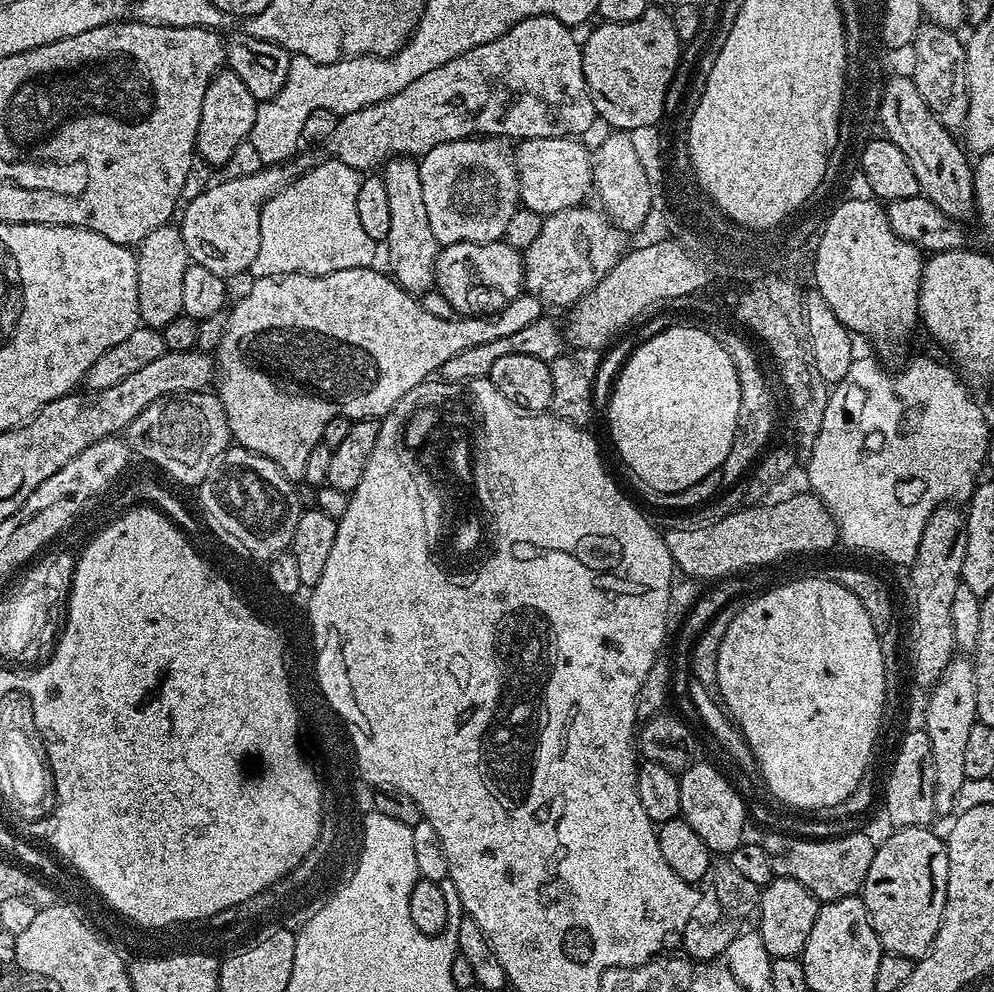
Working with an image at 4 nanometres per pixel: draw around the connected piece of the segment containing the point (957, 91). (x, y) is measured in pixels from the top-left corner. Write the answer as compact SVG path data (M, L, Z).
M931 22L921 23L916 39L910 45L912 69L910 75L922 102L930 106L930 114L942 122L949 132L956 134L963 129L968 113L968 53L957 33Z

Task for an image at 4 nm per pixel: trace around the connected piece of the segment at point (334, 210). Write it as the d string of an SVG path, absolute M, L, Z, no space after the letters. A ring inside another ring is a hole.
M328 158L265 202L258 254L254 254L251 275L273 276L297 272L325 276L338 270L373 267L377 263L375 260L378 244L370 238L370 234L360 232L360 240L344 240L348 236L344 216L353 215L356 198L357 181L352 180L352 176L354 170L350 166L346 166L341 160ZM288 208L292 211L288 216L288 236L292 240L284 240L284 215Z

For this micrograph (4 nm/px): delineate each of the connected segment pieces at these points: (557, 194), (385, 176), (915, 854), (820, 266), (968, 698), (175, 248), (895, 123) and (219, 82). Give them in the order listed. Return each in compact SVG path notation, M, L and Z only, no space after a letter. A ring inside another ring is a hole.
M571 136L562 138L534 138L521 140L515 145L517 176L520 186L520 203L546 217L551 212L579 208L593 191L592 156L580 145L579 139Z
M394 156L383 165L382 179L386 186L386 202L390 206L390 234L386 241L389 268L387 271L392 279L408 292L429 292L436 282L438 245L434 230L430 230L426 201L422 199L420 165L413 157Z
M928 826L895 829L893 836L886 837L884 845L877 847L862 889L881 949L914 962L931 950L946 906L948 845L932 830Z
M875 199L844 200L836 209L834 209L828 220L825 221L823 228L820 229L816 242L816 258L813 262L811 275L814 279L816 278L816 280L814 280L814 286L822 294L822 298L826 298L830 310L834 310L834 314L838 314L838 322L845 324L846 327L848 327L848 331L855 334L857 337L865 336L865 338L881 352L881 354L879 353L881 357L900 356L904 352L904 347L908 344L908 335L910 335L915 328L918 328L918 313L920 311L920 279L922 278L925 259L925 253L921 252L915 244L906 242L906 238L902 238L892 229L890 222L888 221L887 211L885 211Z
M953 658L946 665L944 672L939 680L930 688L927 693L928 705L922 713L922 730L930 738L930 754L934 762L934 806L937 813L948 812L956 804L956 799L961 799L962 793L966 788L966 769L963 765L966 742L970 735L970 726L978 723L976 719L976 695L974 694L974 670L972 669L971 659L959 660Z
M167 224L152 230L137 245L138 310L145 327L162 330L183 313L183 279L189 263L188 248L175 225Z
M879 114L879 127L884 127L883 135L906 154L906 162L914 169L914 178L918 178L920 195L924 196L942 214L946 214L951 220L968 222L973 219L976 211L976 195L974 194L973 165L968 164L969 157L965 149L958 143L955 135L949 140L936 140L934 132L930 128L918 128L918 116L912 114Z
M221 70L216 77L206 86L206 98L202 98L202 118L198 118L198 134L196 135L196 156L204 159L208 164L224 164L240 148L240 143L247 141L252 134L254 114L256 113L257 100L250 90L246 90L246 82L238 78L238 74L231 70Z

